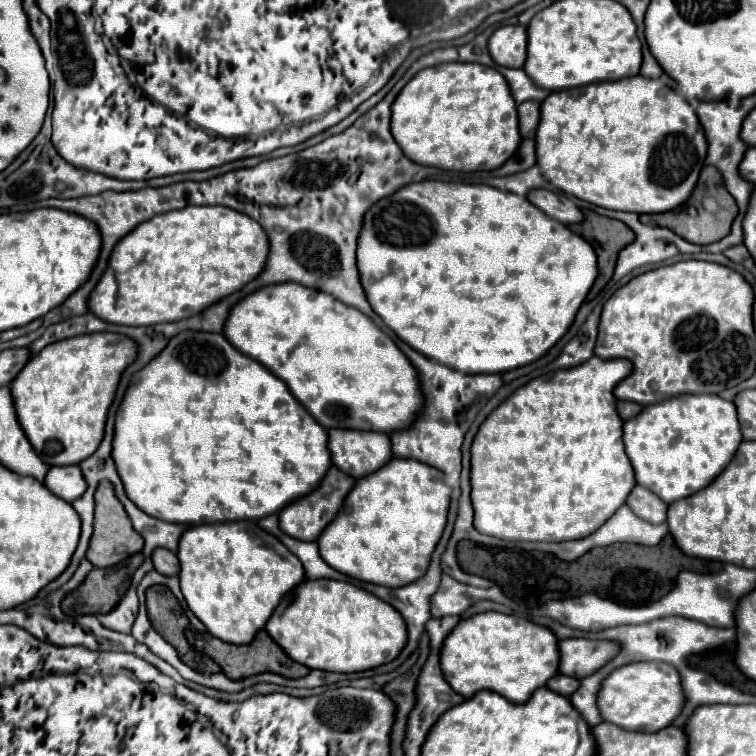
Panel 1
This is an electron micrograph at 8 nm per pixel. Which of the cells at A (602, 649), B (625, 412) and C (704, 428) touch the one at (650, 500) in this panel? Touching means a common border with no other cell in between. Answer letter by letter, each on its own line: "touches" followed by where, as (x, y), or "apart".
A: apart
B: apart
C: touches (653, 492)

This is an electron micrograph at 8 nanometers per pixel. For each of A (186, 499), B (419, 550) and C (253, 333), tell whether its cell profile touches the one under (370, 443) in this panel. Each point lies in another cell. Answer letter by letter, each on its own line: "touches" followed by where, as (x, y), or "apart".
A: touches (327, 448)
B: touches (374, 470)
C: touches (358, 429)

